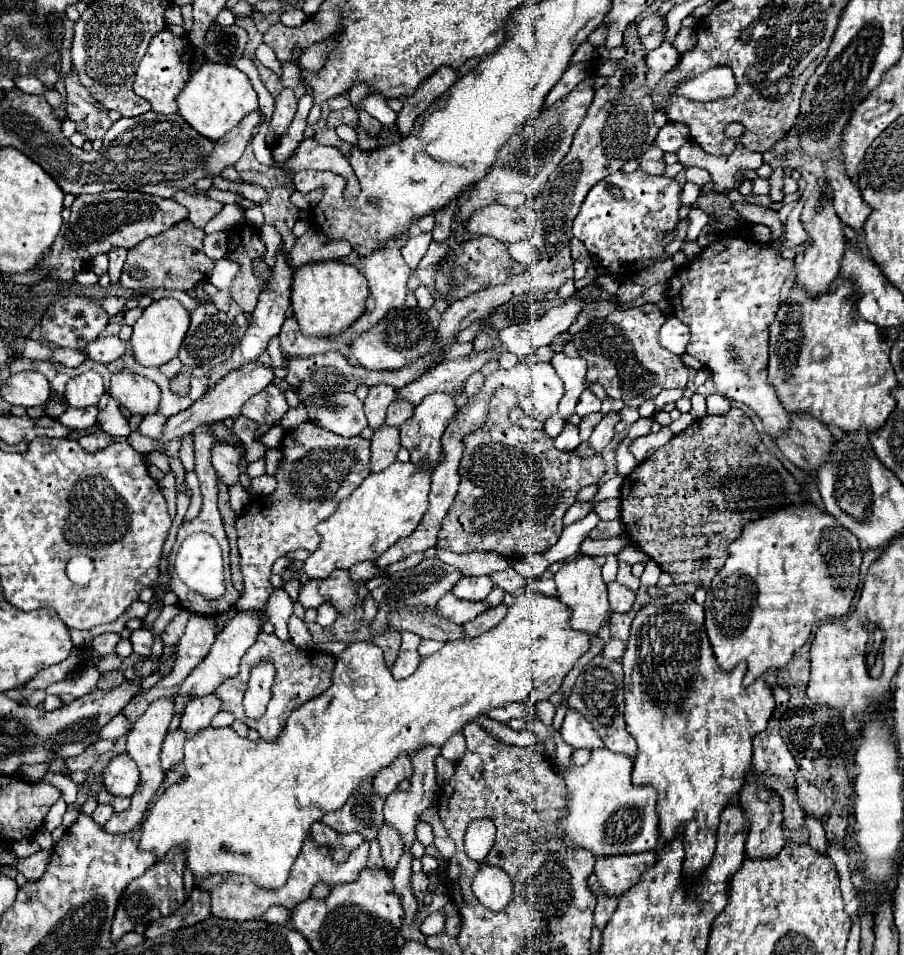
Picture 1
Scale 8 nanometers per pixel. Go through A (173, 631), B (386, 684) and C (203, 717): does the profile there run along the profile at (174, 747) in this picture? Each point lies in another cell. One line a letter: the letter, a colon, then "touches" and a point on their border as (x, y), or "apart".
A: apart
B: touches (182, 749)
C: touches (183, 732)

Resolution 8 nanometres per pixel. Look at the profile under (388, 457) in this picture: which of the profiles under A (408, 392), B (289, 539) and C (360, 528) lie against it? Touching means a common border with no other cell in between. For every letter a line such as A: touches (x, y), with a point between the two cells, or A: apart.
A: apart
B: touches (369, 457)
C: touches (383, 469)

